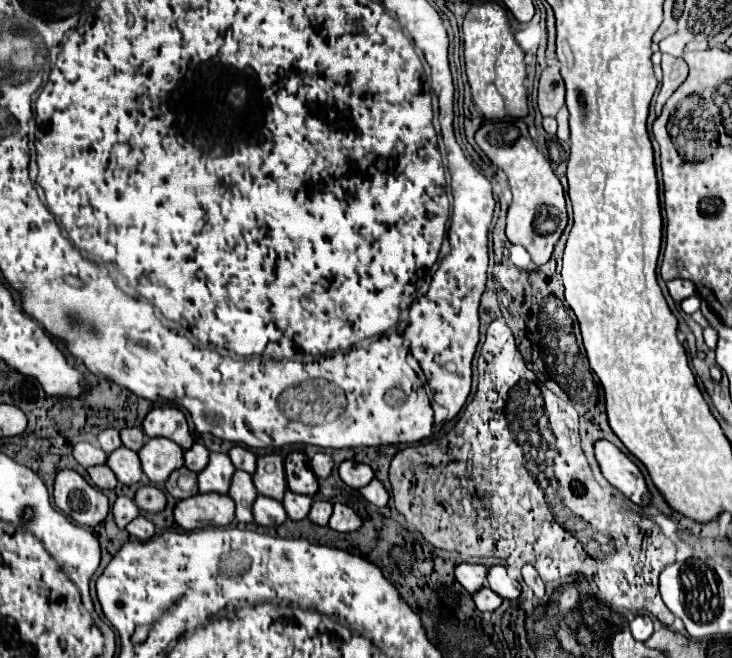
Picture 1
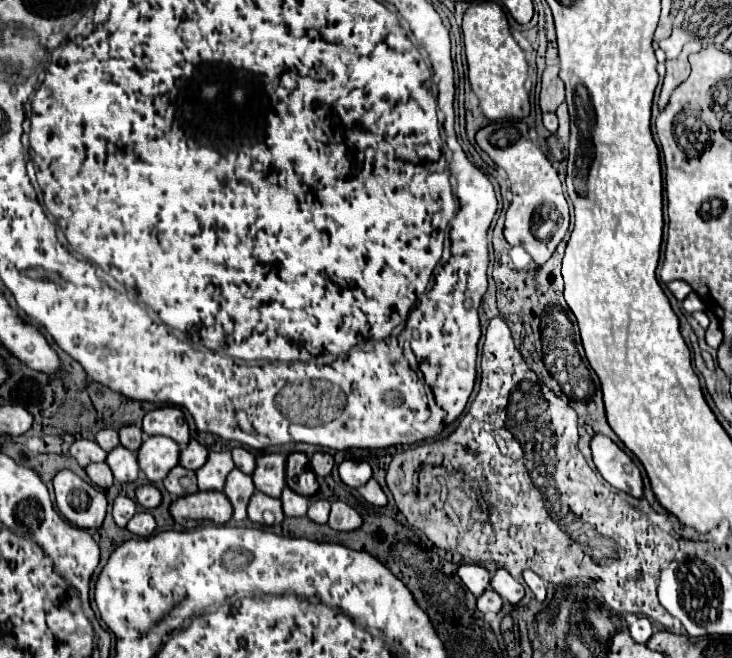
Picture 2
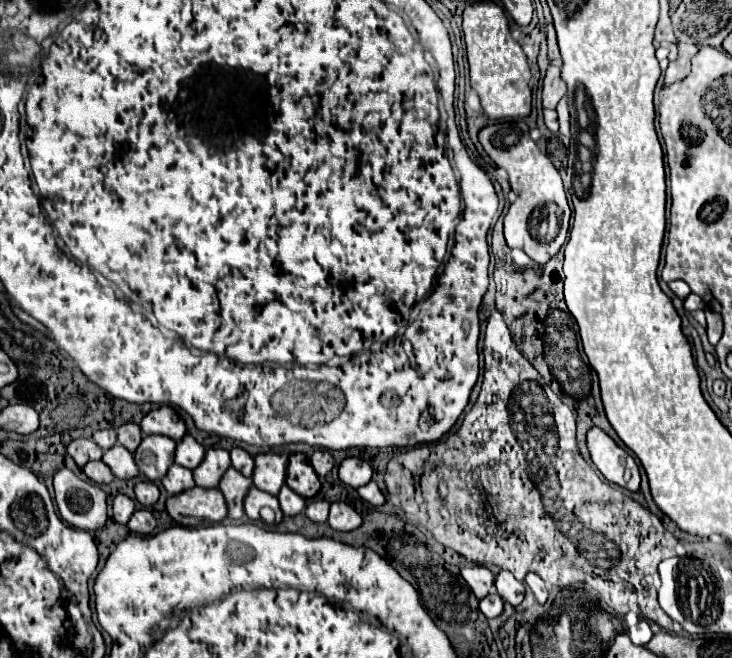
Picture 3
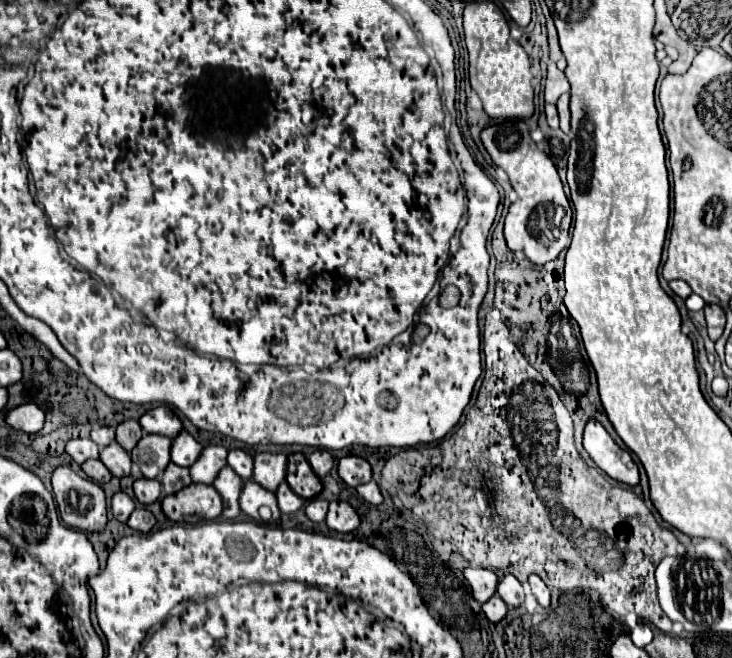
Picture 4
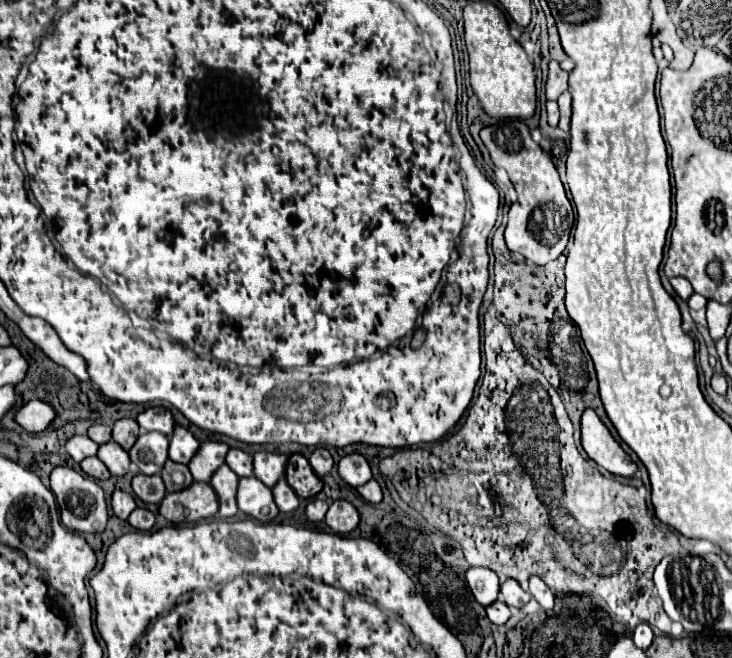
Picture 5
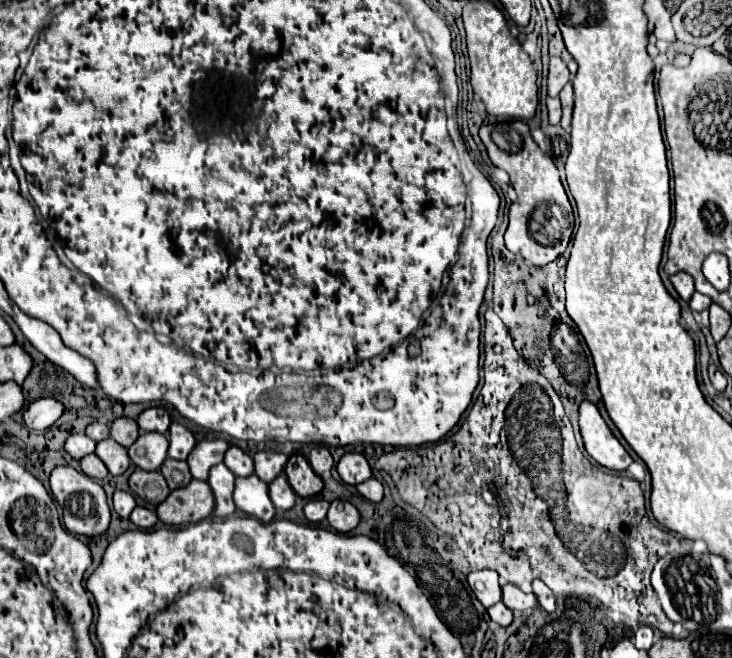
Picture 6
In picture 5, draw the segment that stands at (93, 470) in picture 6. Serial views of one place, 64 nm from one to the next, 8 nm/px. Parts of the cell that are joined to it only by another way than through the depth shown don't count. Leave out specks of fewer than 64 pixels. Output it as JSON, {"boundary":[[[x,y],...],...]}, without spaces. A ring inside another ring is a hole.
{"boundary":[[[96,456],[84,458],[84,460],[80,462],[80,468],[82,468],[90,478],[96,478],[96,480],[106,480],[106,478],[110,478],[110,472],[104,468],[104,464],[102,464]]]}

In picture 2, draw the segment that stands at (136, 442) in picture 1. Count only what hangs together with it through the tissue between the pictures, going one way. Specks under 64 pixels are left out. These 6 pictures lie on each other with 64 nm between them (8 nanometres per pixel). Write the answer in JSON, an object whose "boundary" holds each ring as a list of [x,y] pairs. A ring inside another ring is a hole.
{"boundary":[[[122,426],[120,428],[120,444],[132,452],[136,452],[142,444],[142,430],[138,426]]]}

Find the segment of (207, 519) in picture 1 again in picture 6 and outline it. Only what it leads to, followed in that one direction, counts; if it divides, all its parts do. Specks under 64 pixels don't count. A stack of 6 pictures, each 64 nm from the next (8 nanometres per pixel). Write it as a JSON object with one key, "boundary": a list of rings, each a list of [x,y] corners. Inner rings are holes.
{"boundary":[[[190,480],[188,486],[182,486],[158,506],[158,518],[164,524],[180,526],[194,524],[208,518],[214,510],[214,496],[208,482]]]}

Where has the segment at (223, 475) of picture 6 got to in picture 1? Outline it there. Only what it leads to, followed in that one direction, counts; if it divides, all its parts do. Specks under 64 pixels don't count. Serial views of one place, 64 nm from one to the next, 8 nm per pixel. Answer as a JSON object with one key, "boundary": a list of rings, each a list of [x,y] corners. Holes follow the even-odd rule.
{"boundary":[[[236,470],[232,476],[228,496],[236,502],[236,520],[238,522],[252,522],[252,502],[258,496],[258,492],[252,484],[252,476],[242,470]]]}

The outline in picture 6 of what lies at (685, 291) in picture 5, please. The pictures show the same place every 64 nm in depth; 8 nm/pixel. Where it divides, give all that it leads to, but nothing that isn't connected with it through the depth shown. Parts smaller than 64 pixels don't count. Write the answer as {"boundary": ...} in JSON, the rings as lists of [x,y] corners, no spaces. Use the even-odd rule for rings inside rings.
{"boundary":[[[678,272],[678,274],[674,274],[674,276],[670,276],[670,282],[674,284],[674,288],[676,288],[676,292],[680,294],[680,298],[682,300],[690,300],[692,298],[692,294],[696,292],[696,288],[694,288],[694,278],[688,274],[688,272]]]}

